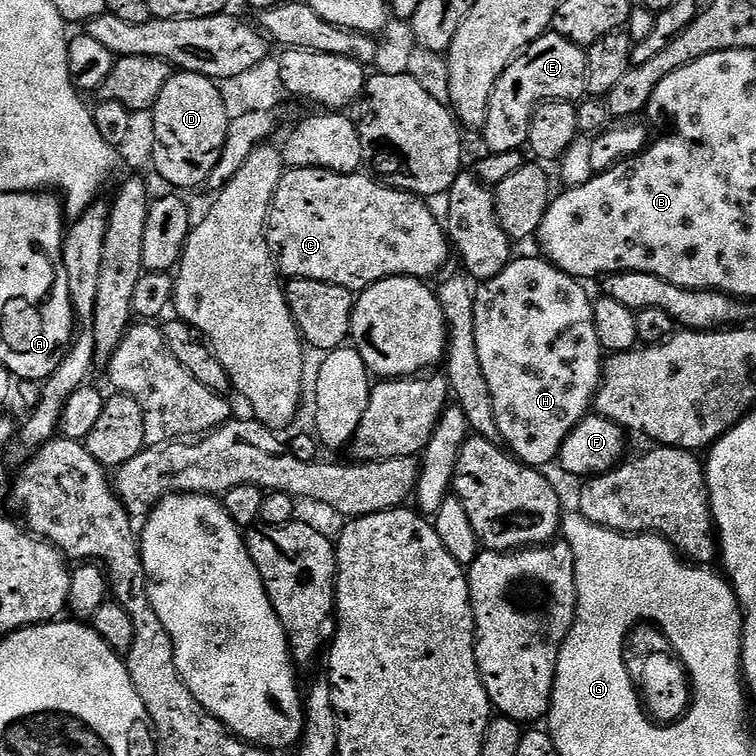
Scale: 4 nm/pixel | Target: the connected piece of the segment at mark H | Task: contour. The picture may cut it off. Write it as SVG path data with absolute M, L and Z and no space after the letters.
M536 256L514 258L502 274L477 287L474 326L482 374L486 374L494 398L494 418L498 422L500 440L517 460L545 466L559 457L562 442L566 442L570 430L593 411L606 353L598 342L598 330L594 330L594 300L588 297L584 289L587 287L576 277L555 268L547 258Z

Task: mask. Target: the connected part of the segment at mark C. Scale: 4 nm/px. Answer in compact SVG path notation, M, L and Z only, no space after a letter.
M294 168L285 171L280 179L278 190L274 194L272 204L268 208L268 247L271 248L276 267L285 277L297 280L317 280L318 282L330 282L334 286L352 289L359 294L379 280L385 280L391 276L413 276L416 280L431 281L431 276L436 276L448 264L448 252L450 256L450 241L445 228L440 220L427 208L421 197L413 196L411 192L402 192L399 188L388 188L379 179L371 180L365 174L353 174L351 172L331 172L321 168Z

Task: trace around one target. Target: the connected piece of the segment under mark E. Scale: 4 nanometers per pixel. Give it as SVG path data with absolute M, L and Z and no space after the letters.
M551 30L536 39L512 61L494 86L488 121L482 129L487 151L492 154L521 151L528 143L532 115L540 105L549 104L552 100L579 102L585 99L588 91L586 72L586 51L581 45Z

